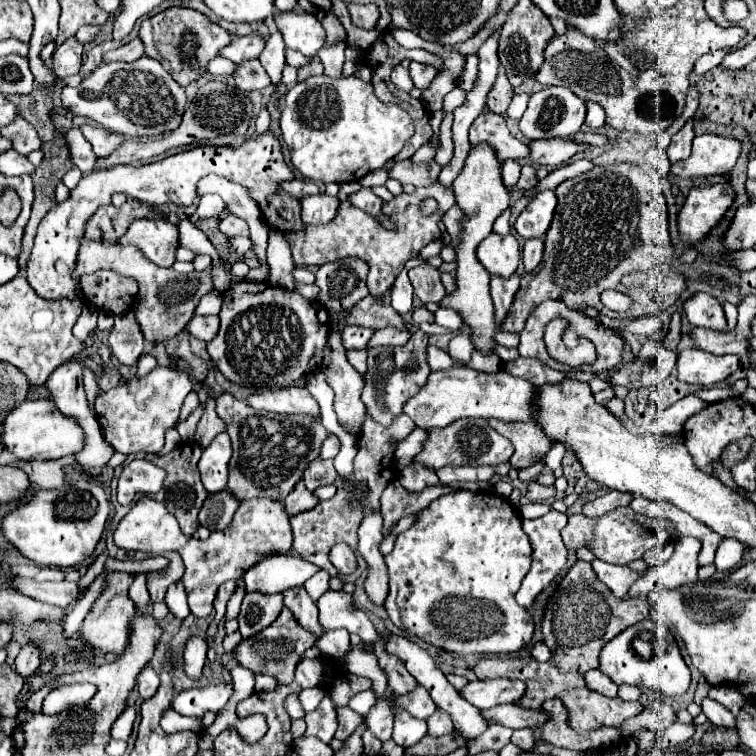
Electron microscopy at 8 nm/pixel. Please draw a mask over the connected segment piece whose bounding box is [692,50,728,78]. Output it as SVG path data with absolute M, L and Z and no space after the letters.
M728 50L712 52L712 54L704 54L704 56L700 56L700 58L696 60L694 68L692 68L692 76L694 76L694 78L702 78L702 76L704 76L704 72L708 72L708 70L716 68L716 66L722 62L722 58L726 56L726 52L728 52Z

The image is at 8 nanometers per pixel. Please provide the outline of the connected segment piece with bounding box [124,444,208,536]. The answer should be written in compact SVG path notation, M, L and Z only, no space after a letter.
M178 444L170 454L162 456L162 458L158 458L158 456L154 456L154 454L130 454L130 456L126 456L124 464L128 464L132 458L150 460L152 464L160 466L160 468L166 472L166 478L164 478L164 498L162 498L162 502L164 502L164 506L176 516L176 520L178 520L182 532L188 534L188 536L194 534L196 528L198 528L196 516L198 516L198 512L200 512L200 508L202 508L204 498L208 496L208 492L204 490L204 486L202 486L202 482L200 482L200 474L198 474L198 468L196 468L196 462L198 462L198 458L200 458L198 448L194 448L194 444Z

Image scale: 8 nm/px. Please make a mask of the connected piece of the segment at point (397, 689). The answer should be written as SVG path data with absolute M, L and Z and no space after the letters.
M380 642L380 646L372 646L372 648L374 648L374 654L378 658L380 668L388 676L388 688L394 694L408 694L408 692L412 692L412 688L416 686L416 680L404 668L404 662L398 656L386 652L386 644L384 642Z

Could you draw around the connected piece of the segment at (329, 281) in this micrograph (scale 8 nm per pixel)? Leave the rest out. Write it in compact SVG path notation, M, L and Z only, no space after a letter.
M342 258L336 262L328 262L316 272L316 286L320 288L320 304L330 312L334 326L342 332L342 318L346 310L350 310L356 300L368 296L366 288L368 264L360 258Z

